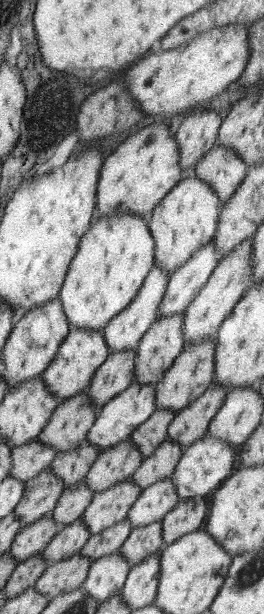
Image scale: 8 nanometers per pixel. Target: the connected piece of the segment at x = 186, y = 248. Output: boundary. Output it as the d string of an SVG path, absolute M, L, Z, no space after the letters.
M197 176L179 180L149 218L151 233L158 249L156 265L167 270L170 275L183 266L195 251L210 243L217 233L220 210L221 202L217 192L206 183L206 180L199 179Z

